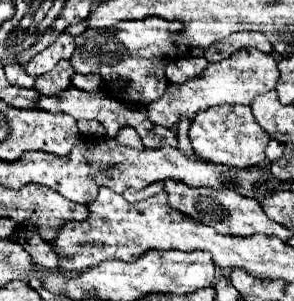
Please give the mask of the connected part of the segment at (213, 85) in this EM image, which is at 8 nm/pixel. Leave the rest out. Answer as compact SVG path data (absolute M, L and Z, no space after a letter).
M242 48L238 52L232 52L226 60L208 64L208 68L194 80L182 82L182 84L168 84L164 96L150 104L146 108L150 122L172 128L180 118L192 120L196 112L208 108L208 106L220 106L220 104L252 104L254 96L264 94L268 90L274 90L278 84L278 66L276 58L266 52L258 52L256 48Z

